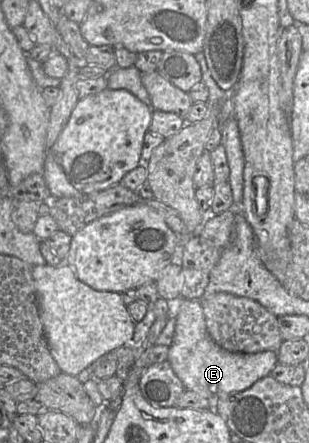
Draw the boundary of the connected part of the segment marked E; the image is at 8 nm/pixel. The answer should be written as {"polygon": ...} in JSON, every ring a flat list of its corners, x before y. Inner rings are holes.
{"polygon":[[182,299,167,360,187,390,214,400,249,388,259,379,270,375,278,363,277,353,274,351,230,352,216,344,207,331,199,299]]}

